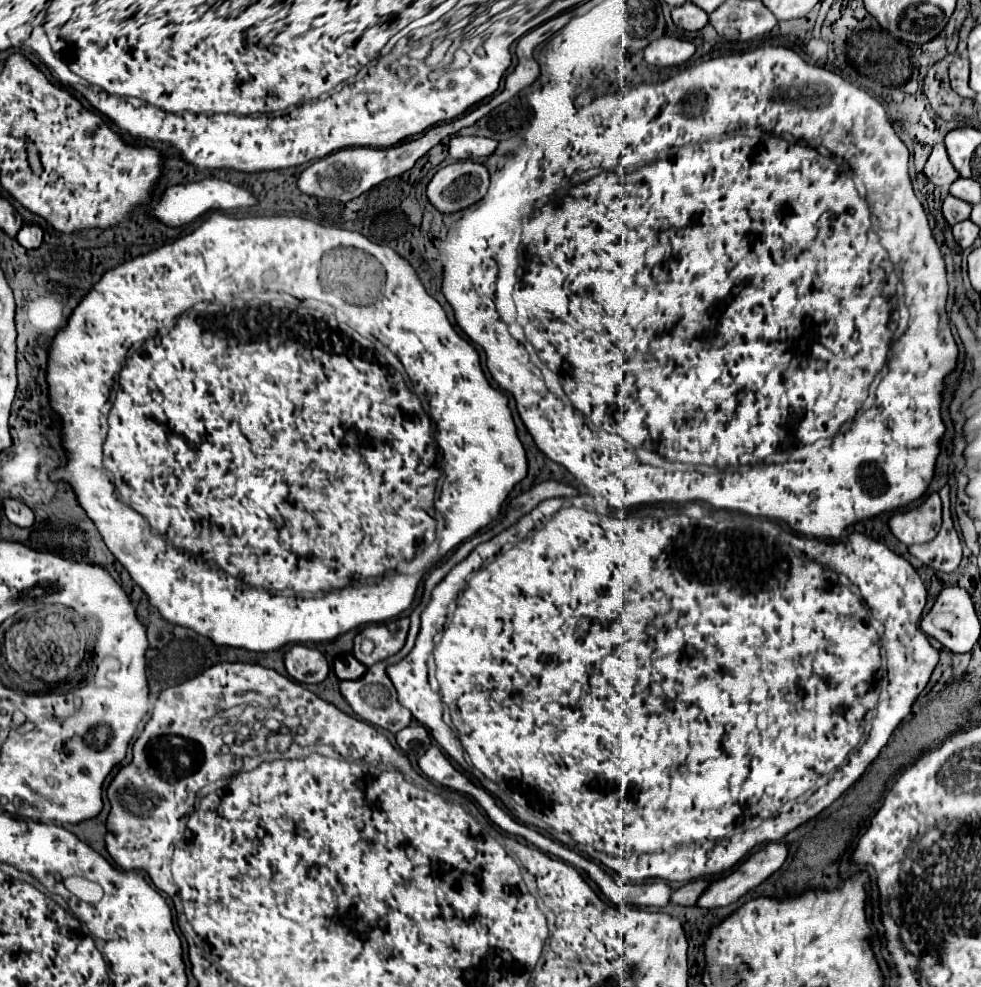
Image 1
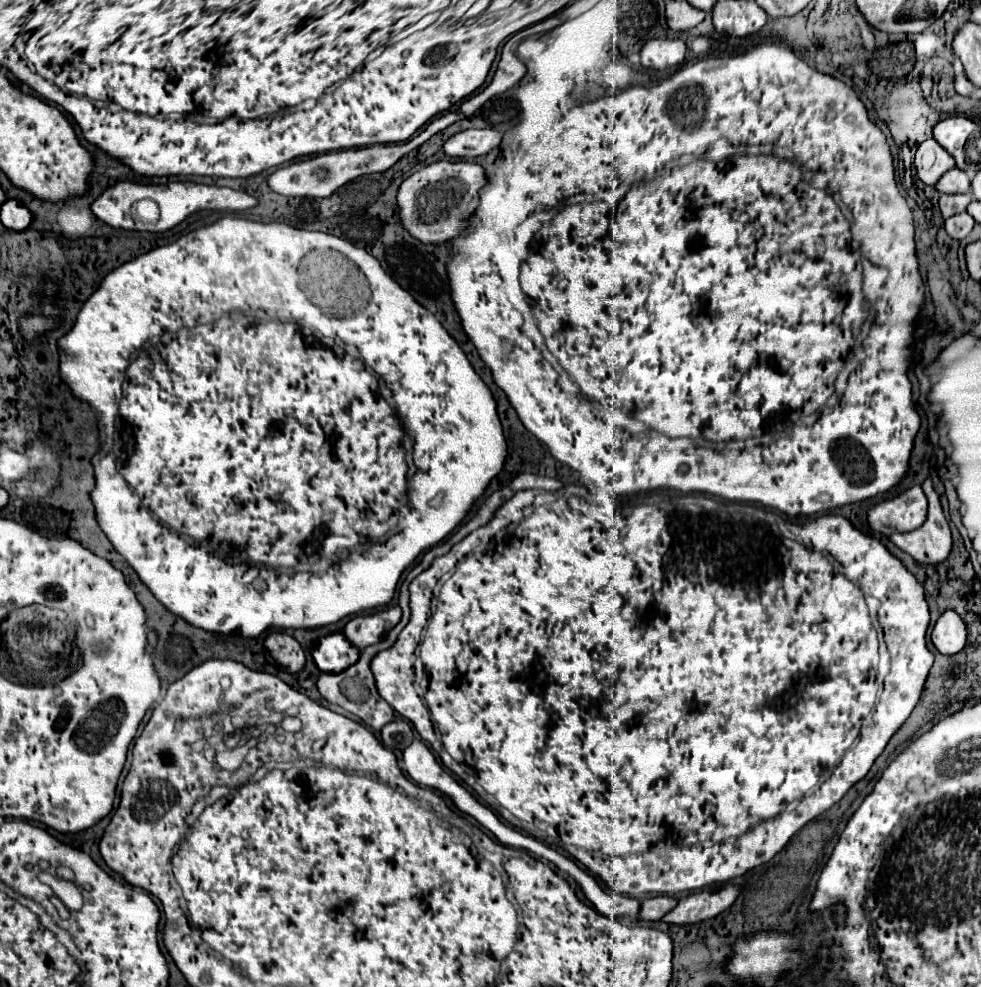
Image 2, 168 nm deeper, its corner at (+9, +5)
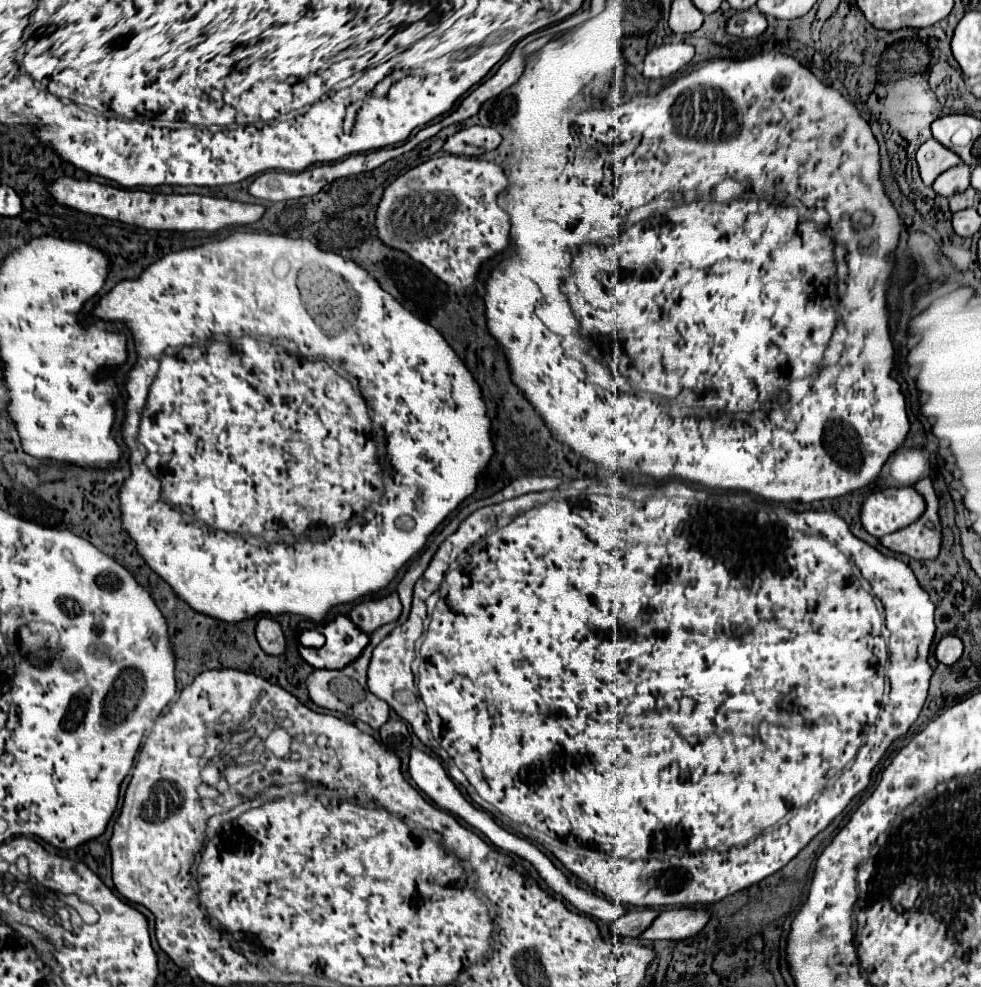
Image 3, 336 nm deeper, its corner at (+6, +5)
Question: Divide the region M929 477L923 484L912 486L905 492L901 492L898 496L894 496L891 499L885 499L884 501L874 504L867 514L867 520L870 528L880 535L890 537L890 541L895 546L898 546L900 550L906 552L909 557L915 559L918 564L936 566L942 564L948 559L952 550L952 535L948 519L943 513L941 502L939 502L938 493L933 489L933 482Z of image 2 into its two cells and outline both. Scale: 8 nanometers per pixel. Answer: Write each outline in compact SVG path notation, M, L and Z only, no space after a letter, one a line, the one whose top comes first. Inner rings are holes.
M929 477L922 486L928 500L928 516L925 524L917 530L907 533L896 533L890 541L918 564L936 566L948 559L952 550L952 535L948 519L943 513L938 493L933 489Z
M916 485L898 496L874 504L867 514L867 520L875 533L890 537L921 528L927 516L927 497L922 486Z

